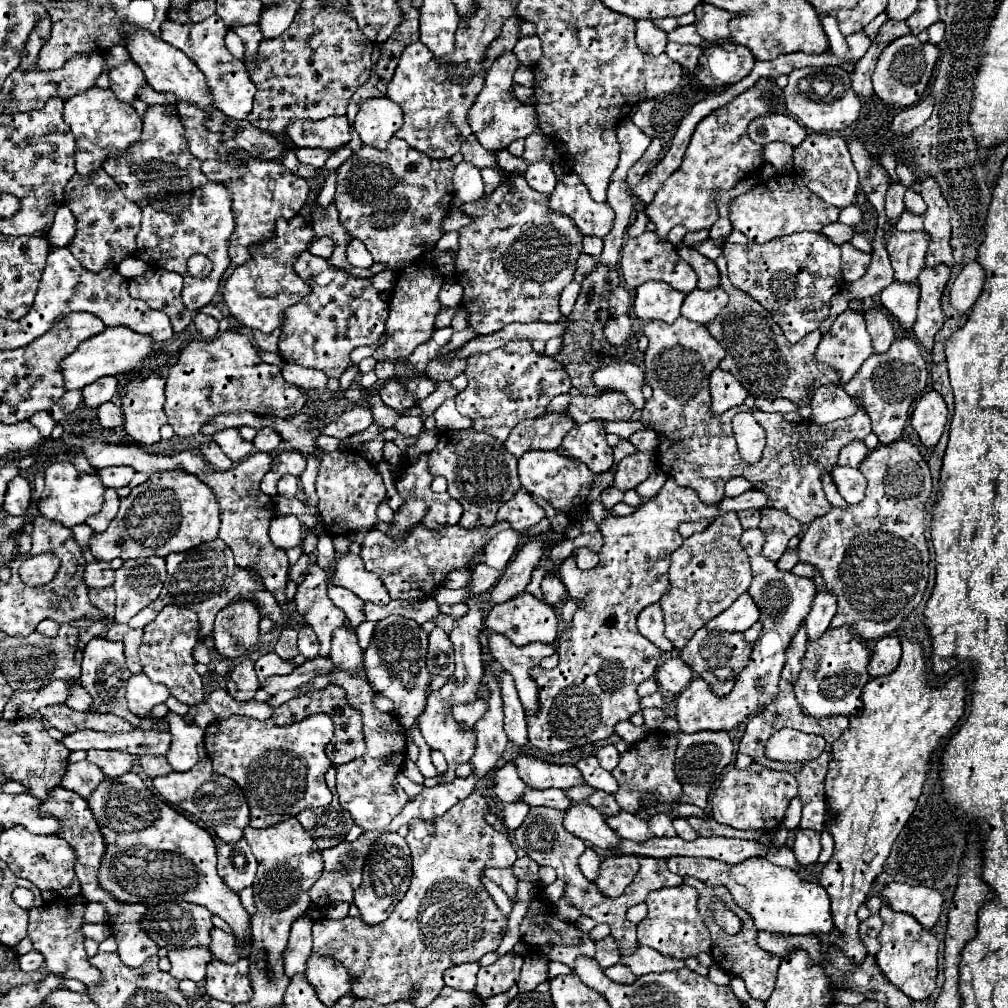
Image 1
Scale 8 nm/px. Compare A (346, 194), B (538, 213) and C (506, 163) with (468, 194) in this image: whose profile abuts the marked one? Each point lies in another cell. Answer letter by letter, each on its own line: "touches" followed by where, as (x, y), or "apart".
A: touches (452, 181)
B: touches (472, 164)
C: apart

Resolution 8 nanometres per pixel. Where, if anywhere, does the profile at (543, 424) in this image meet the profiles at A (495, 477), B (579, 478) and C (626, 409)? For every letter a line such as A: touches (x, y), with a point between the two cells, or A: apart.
A: touches (509, 451)
B: touches (537, 449)
C: touches (570, 416)

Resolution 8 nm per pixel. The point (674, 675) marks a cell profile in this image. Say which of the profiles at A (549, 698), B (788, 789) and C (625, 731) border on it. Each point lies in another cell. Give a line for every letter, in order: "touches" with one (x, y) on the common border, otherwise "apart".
A: touches (656, 668)
B: apart
C: apart

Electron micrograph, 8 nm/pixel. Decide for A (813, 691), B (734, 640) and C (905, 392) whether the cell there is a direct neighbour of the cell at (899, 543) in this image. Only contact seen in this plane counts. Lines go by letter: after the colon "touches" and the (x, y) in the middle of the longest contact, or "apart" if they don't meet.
A: touches (851, 633)
B: apart
C: touches (891, 443)

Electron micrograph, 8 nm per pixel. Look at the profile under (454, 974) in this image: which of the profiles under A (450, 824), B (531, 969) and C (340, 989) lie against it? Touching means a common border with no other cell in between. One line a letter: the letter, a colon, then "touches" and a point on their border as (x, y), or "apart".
A: touches (455, 965)
B: apart
C: apart

